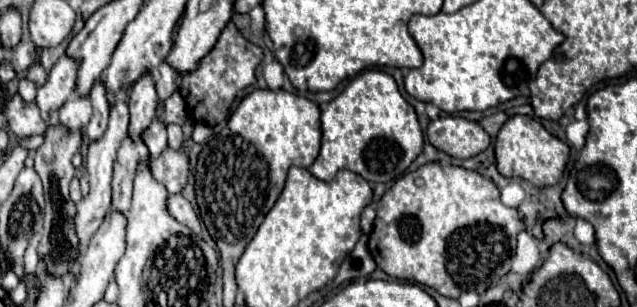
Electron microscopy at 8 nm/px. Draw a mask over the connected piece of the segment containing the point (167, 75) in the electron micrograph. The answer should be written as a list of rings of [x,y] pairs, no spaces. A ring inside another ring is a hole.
[[[162,62],[162,66],[160,66],[160,80],[156,82],[160,104],[164,104],[164,100],[168,100],[168,96],[172,96],[172,92],[176,92],[178,78],[180,78],[180,72],[176,72],[168,62]]]

